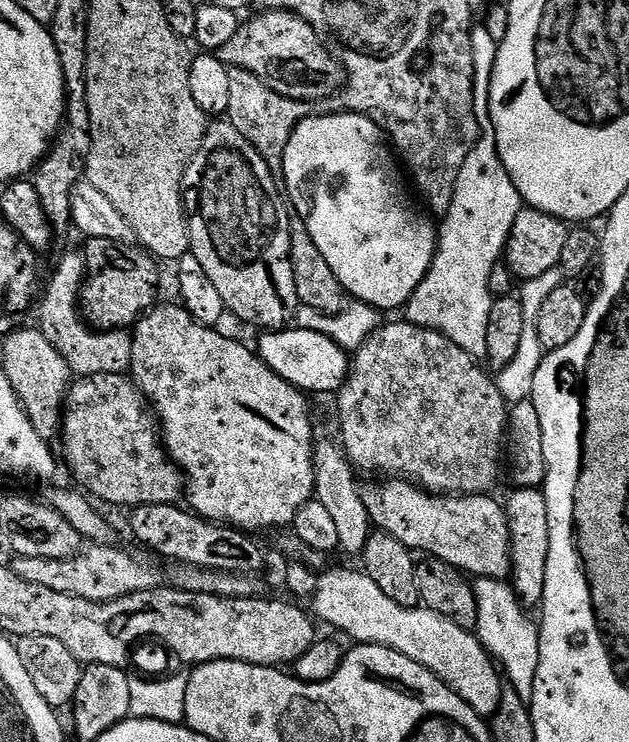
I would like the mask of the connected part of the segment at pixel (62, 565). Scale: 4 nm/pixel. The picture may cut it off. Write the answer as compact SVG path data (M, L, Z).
M92 546L92 548L87 552L87 550L81 551L79 555L76 556L75 559L64 560L64 561L42 561L40 558L28 558L28 559L13 559L11 561L10 567L13 572L16 573L18 578L22 578L26 582L33 584L36 587L48 588L50 591L57 592L58 594L62 594L63 596L73 596L75 600L91 600L94 604L107 604L109 601L113 600L121 600L124 596L134 596L141 592L150 592L153 591L157 587L156 584L156 576L151 572L150 569L147 568L144 564L139 564L138 561L135 560L134 557L131 556L128 552L123 552L120 548L104 548L108 546Z

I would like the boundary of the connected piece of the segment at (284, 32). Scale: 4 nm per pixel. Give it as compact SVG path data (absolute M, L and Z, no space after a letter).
M267 10L253 20L245 19L239 30L218 53L229 69L249 72L271 95L309 106L315 100L335 97L341 91L342 70L332 54L316 38L304 20L286 10Z

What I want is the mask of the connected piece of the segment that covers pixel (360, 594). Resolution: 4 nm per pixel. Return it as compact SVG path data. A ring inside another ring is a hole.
M338 568L324 577L321 575L310 603L316 611L315 619L321 625L329 624L345 632L356 644L377 644L418 662L461 696L480 717L491 718L500 709L502 676L476 636L423 606L398 607L382 594L382 590L378 590L376 583L363 570L351 572L348 568Z

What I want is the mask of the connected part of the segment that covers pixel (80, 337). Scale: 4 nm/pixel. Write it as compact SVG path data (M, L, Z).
M68 252L60 260L48 289L43 289L40 308L48 312L44 316L44 328L42 335L48 339L50 346L68 363L69 369L77 377L91 378L94 376L115 376L127 373L132 365L132 336L127 331L97 332L83 323L71 320L68 316L55 316L52 312L77 311L80 302L80 288L86 279L86 260L83 255L76 252Z

